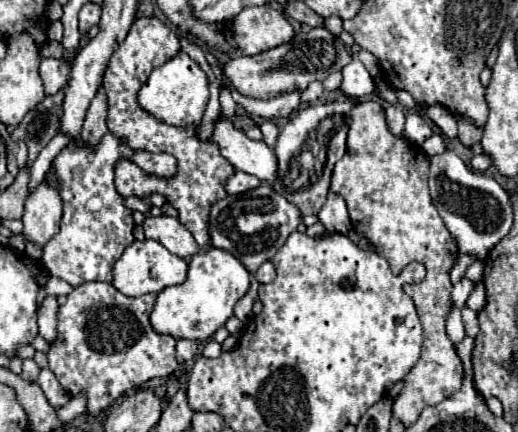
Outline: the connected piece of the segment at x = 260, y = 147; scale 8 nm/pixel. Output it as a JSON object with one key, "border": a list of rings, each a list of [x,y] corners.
{"border":[[[220,89],[220,105],[222,105],[222,119],[216,123],[214,127],[214,141],[220,145],[220,153],[222,157],[226,157],[238,171],[244,171],[244,173],[250,173],[250,175],[256,175],[260,181],[272,185],[278,177],[278,157],[274,153],[272,147],[268,147],[264,141],[252,141],[244,135],[244,131],[236,129],[228,117],[236,113],[236,101],[232,99],[230,91],[226,89]]]}

